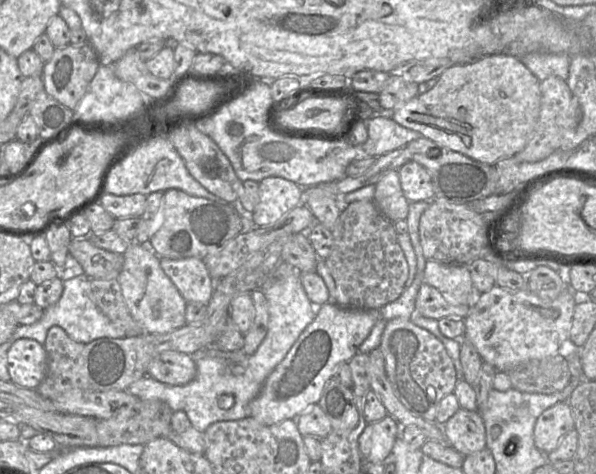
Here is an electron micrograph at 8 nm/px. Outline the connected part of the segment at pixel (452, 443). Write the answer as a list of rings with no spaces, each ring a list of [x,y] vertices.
[[[459,409],[440,425],[447,444],[463,456],[486,449],[486,429],[480,412]]]

